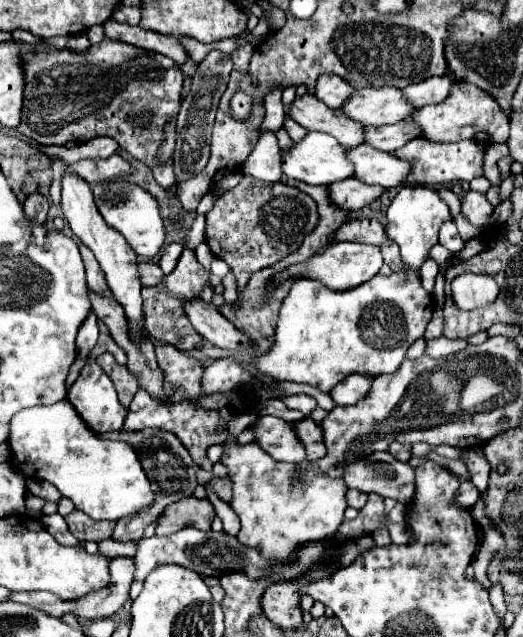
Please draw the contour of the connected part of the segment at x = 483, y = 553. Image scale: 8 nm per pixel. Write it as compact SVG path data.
M478 501L474 503L474 507L470 509L470 515L472 519L476 521L478 527L482 527L482 537L480 537L480 547L478 547L478 553L472 561L472 567L474 567L474 573L476 573L476 579L484 585L488 579L486 579L486 569L488 569L488 563L490 559L494 559L494 555L506 547L506 541L504 537L494 529L492 525L492 519L488 519L484 515L484 503Z

